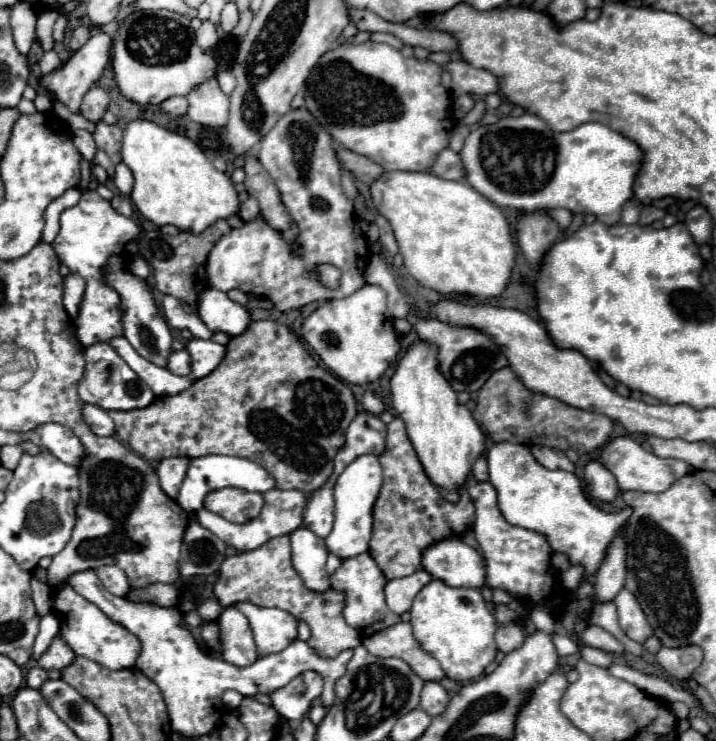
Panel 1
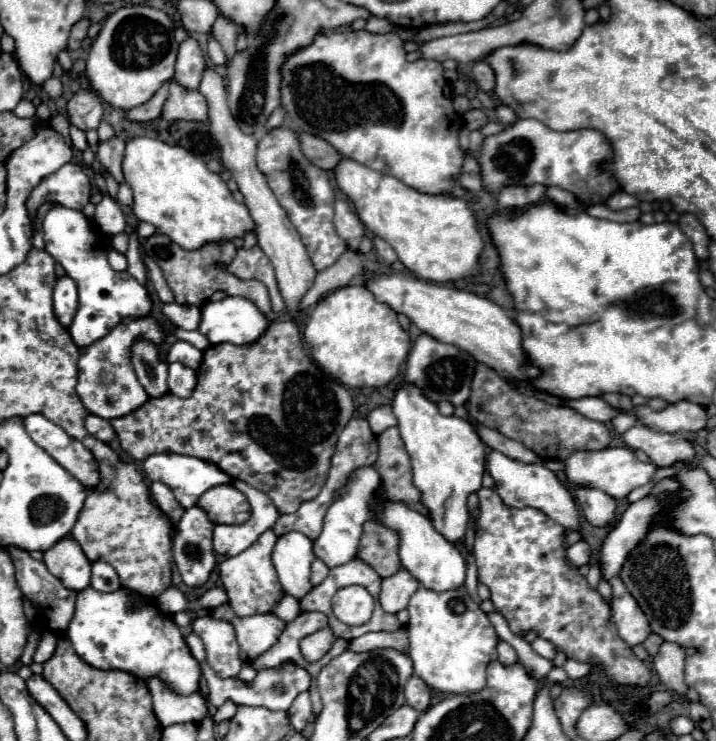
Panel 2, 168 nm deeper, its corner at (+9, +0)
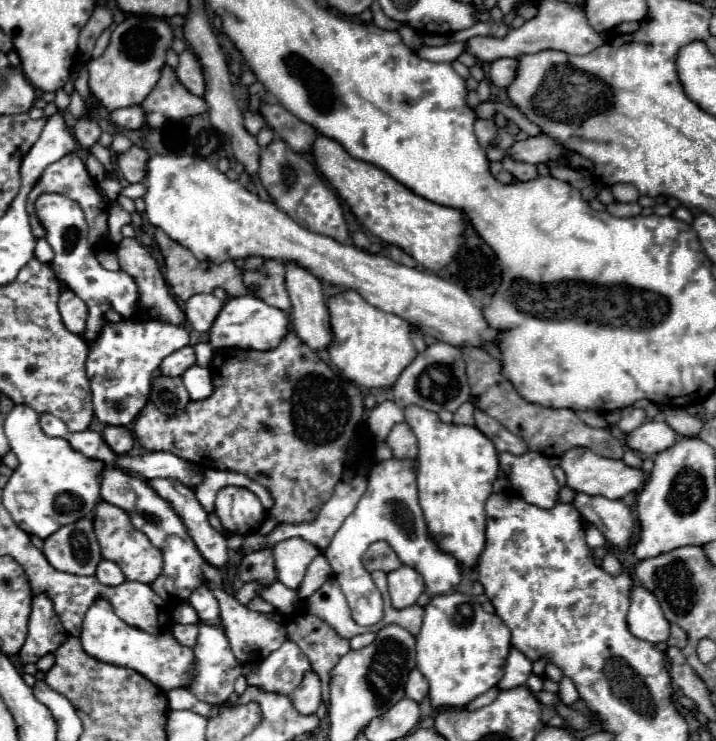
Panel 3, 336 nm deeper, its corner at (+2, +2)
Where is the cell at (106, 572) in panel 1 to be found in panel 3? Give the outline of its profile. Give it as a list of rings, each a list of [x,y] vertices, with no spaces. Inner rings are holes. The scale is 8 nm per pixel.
[[[106,559],[98,565],[96,577],[98,577],[98,581],[100,581],[102,585],[112,585],[112,587],[116,587],[116,585],[120,585],[120,583],[126,581],[126,577],[124,577],[124,573],[120,571],[120,567],[118,567],[114,561],[106,561]]]

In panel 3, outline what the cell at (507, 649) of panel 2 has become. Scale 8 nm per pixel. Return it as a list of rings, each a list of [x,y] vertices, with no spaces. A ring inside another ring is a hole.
[[[510,649],[510,655],[506,659],[506,667],[504,667],[504,677],[498,683],[500,691],[512,689],[512,687],[522,687],[526,685],[528,675],[532,673],[532,661],[526,659],[524,653],[520,653],[518,649]]]

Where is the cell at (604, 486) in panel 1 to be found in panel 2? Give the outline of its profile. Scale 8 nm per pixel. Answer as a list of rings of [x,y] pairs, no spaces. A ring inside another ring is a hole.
[[[577,487],[575,499],[577,499],[577,505],[581,507],[585,519],[591,525],[605,527],[615,515],[615,501],[601,489]]]

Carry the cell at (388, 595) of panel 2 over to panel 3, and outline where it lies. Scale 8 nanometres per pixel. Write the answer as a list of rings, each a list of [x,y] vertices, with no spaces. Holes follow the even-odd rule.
[[[402,565],[400,569],[388,573],[388,591],[392,597],[392,605],[396,609],[404,609],[414,605],[424,593],[424,579],[416,569]]]

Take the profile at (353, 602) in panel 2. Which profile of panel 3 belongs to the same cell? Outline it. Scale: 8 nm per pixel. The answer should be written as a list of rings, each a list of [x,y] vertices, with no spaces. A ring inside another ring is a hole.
[[[388,459],[376,463],[366,493],[360,497],[356,509],[346,517],[332,543],[328,545],[328,563],[332,565],[334,577],[348,599],[352,617],[358,625],[374,625],[382,619],[382,597],[376,597],[376,589],[362,589],[362,555],[376,543],[386,541],[404,565],[416,569],[426,583],[430,595],[442,595],[452,591],[462,579],[462,567],[448,553],[442,553],[436,543],[426,535],[426,523],[418,505],[416,491],[416,461],[414,459]]]

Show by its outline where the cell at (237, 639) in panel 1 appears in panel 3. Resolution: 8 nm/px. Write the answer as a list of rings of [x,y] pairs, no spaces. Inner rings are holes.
[[[200,625],[200,633],[196,645],[192,647],[192,653],[196,655],[196,679],[192,679],[192,687],[186,689],[204,703],[224,703],[234,691],[236,677],[242,675],[242,665],[234,657],[226,633],[220,627]]]

